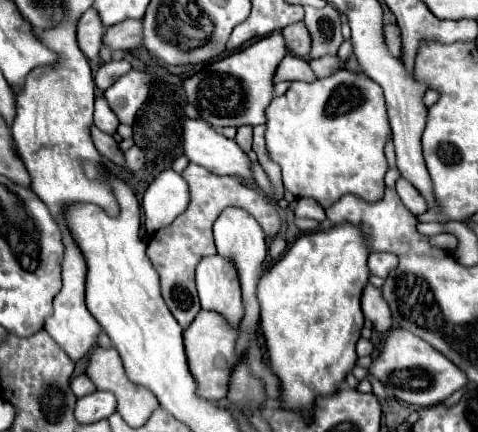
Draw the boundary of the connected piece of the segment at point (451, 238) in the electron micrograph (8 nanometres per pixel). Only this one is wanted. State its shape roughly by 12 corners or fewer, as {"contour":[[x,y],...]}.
{"contour":[[441,233],[429,239],[431,245],[455,251],[459,245],[451,233]]}

